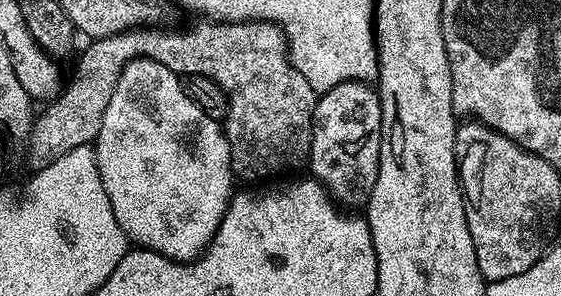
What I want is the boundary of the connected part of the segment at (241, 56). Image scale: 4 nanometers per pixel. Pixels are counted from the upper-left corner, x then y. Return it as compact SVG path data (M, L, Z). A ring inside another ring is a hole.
M206 18L198 21L192 28L183 28L180 32L174 32L171 28L163 28L164 26L144 26L134 29L130 32L119 32L117 34L119 40L131 40L131 44L135 44L135 53L139 58L148 60L159 60L166 68L173 70L175 75L180 78L188 76L204 76L213 82L217 82L221 86L221 90L227 96L229 111L225 117L225 131L227 133L227 141L231 143L231 171L236 177L239 176L243 180L251 180L247 182L267 182L272 178L279 178L282 172L291 172L294 168L299 168L308 163L311 154L311 119L315 113L315 101L317 94L313 90L313 86L309 86L309 82L305 82L305 74L301 74L301 70L297 70L291 65L289 49L287 47L287 36L279 29L278 24L268 24L266 20L244 20L242 22L212 22Z

